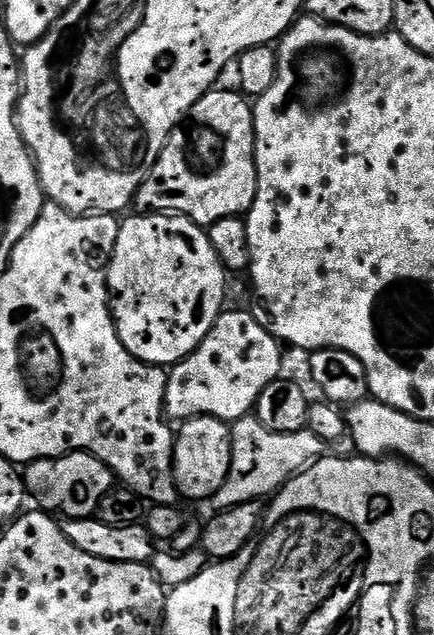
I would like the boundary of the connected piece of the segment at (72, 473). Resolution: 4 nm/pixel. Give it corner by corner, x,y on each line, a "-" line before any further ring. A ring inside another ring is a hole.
69,452
66,456
36,460
23,469
22,475
27,495
36,499
43,511
69,520
89,519
114,487
112,470
89,452

